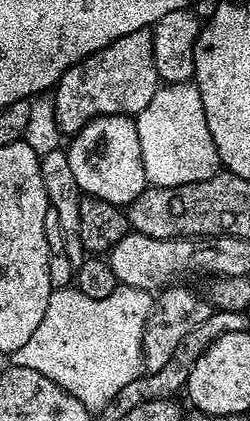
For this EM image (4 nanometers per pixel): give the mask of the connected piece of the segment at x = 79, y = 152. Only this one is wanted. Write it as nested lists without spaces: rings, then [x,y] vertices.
[[[99,115],[91,119],[77,135],[71,136],[66,150],[74,181],[78,181],[84,195],[93,195],[102,201],[127,205],[149,186],[146,169],[142,165],[142,149],[138,145],[135,118],[127,115]]]

